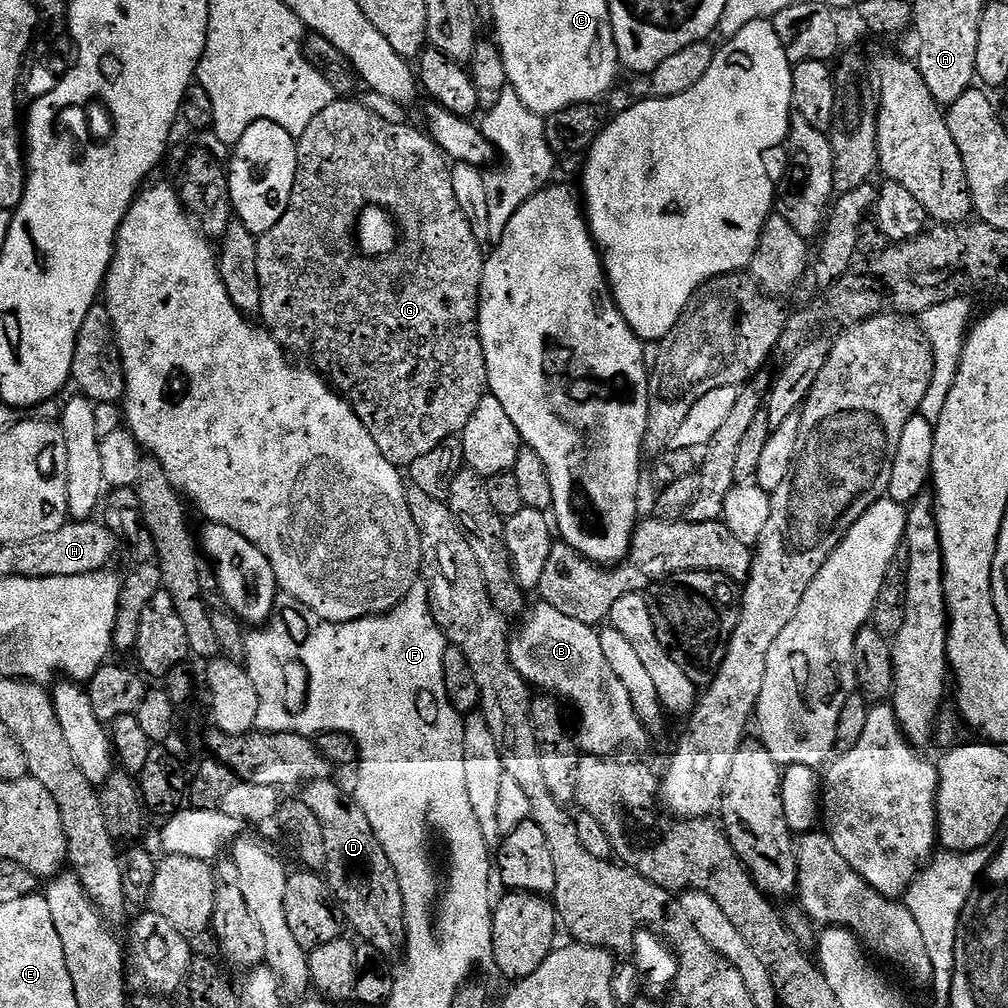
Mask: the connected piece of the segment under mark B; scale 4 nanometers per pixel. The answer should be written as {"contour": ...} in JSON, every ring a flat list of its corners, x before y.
{"contour":[[536,602,531,608,523,613,520,629,511,633,508,642,514,670,533,689,540,688,536,690,561,701,569,700,580,711,578,743,587,755,612,758,623,748,646,747,649,729,638,718,622,678,610,670,606,654,602,654,599,631,591,624,566,618,549,604]]}

